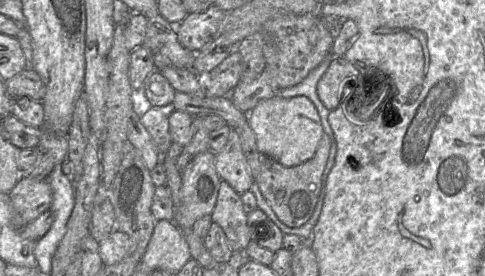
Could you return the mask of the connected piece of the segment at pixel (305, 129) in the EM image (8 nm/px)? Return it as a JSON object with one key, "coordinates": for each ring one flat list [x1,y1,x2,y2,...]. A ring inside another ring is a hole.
{"coordinates":[[277,94,261,100,248,114,248,123,255,134,258,150,286,167,312,158,324,135,315,105,303,95,284,98]]}

